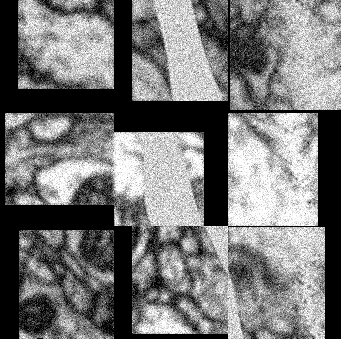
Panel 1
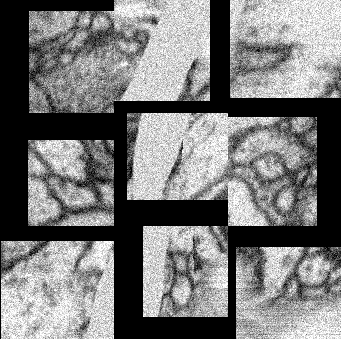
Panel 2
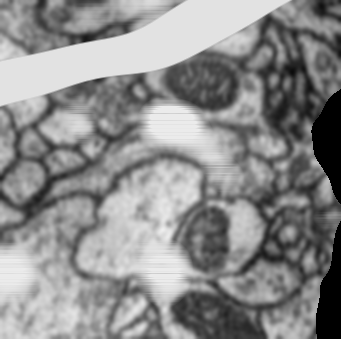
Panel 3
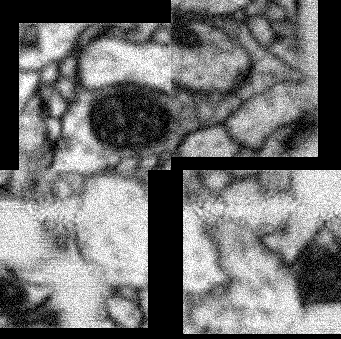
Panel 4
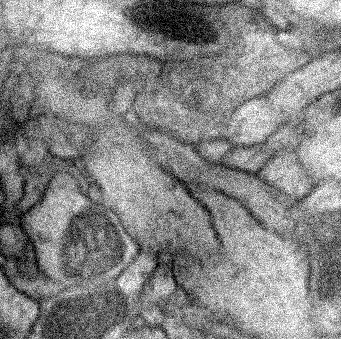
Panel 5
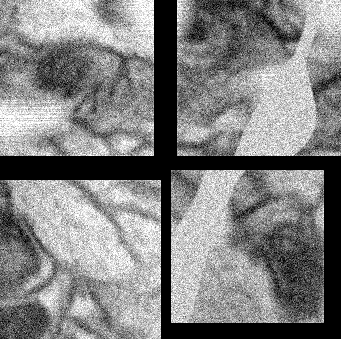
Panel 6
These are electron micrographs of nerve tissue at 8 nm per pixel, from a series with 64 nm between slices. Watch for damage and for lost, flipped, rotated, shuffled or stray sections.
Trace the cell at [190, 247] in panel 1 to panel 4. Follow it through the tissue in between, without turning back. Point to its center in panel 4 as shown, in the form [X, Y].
[124, 314]

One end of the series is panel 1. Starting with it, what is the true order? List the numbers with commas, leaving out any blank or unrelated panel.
1, 2, 5, 6, 3, 4

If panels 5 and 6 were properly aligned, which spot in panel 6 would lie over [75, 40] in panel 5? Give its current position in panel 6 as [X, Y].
[46, 33]

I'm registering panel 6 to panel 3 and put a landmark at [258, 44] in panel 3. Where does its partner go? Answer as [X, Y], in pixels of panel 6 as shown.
[19, 32]

